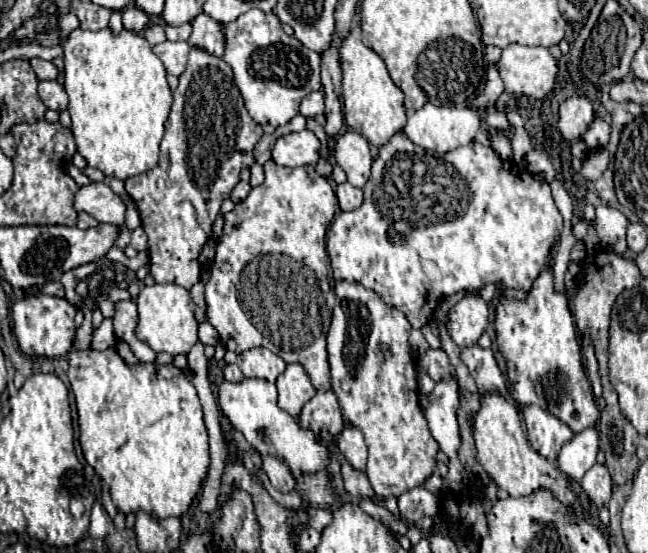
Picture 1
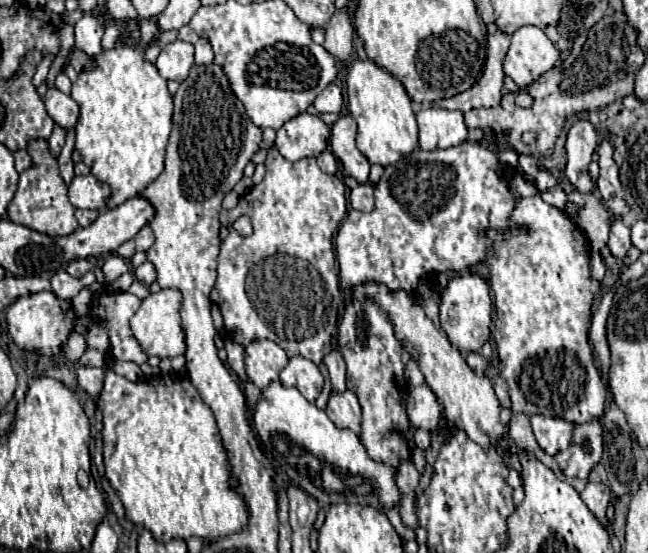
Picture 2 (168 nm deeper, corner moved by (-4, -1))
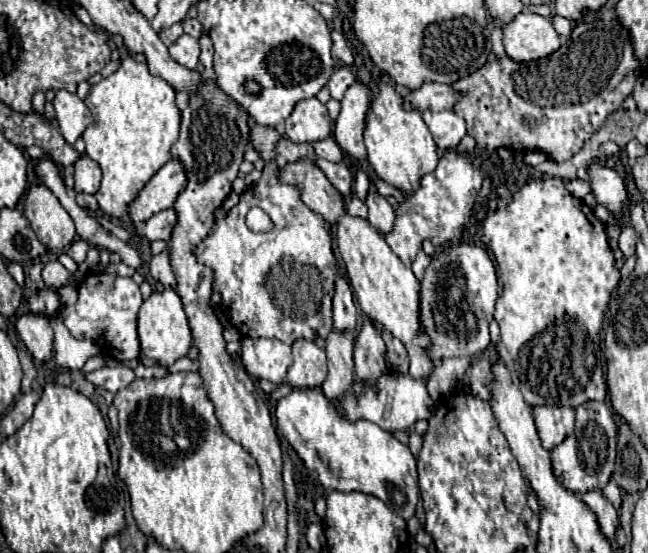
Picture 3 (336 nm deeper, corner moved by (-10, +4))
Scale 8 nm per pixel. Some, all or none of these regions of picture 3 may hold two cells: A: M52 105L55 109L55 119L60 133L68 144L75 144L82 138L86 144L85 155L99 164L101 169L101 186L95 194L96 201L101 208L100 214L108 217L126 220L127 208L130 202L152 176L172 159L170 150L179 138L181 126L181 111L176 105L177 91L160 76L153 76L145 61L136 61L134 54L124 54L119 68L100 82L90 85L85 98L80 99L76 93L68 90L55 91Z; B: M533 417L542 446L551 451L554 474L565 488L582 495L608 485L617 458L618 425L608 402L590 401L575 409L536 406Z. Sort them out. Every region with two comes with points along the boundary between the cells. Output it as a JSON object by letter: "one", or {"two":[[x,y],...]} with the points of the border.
{"A":{"two":[[83,99],[91,113],[92,121],[83,130],[81,137]]},"B":{"two":[[575,409],[573,430],[551,451]]}}

